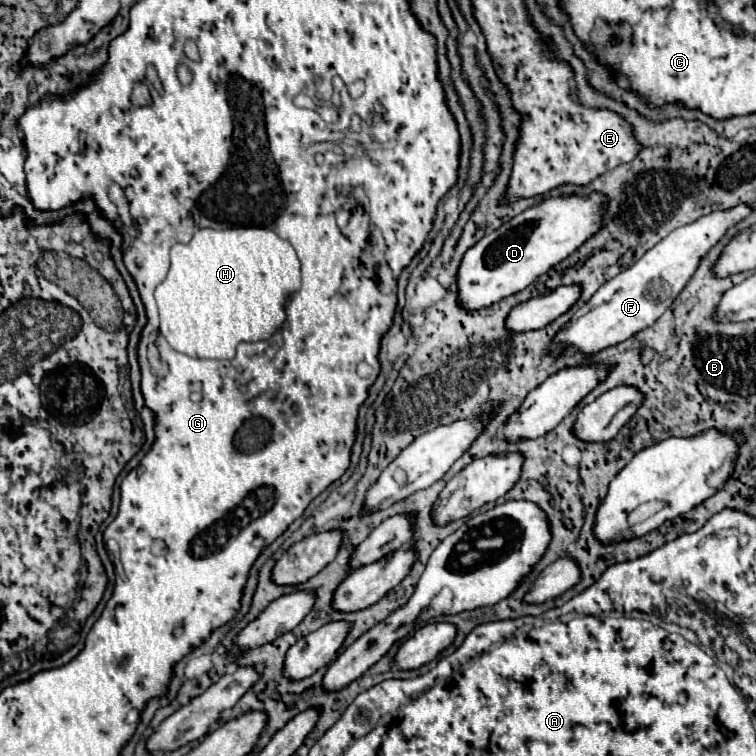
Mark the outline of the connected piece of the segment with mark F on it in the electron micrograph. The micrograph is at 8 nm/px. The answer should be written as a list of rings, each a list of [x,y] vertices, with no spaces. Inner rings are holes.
[[[739,203],[729,209],[711,211],[709,215],[703,215],[697,221],[671,231],[653,249],[649,249],[639,261],[635,261],[631,267],[621,271],[611,281],[607,281],[591,297],[591,301],[587,301],[575,313],[573,321],[569,321],[569,327],[565,327],[561,335],[557,335],[555,343],[575,347],[583,353],[597,353],[653,325],[683,291],[683,287],[699,267],[699,261],[709,253],[709,249],[713,249],[721,241],[721,237],[731,227],[737,227],[749,213],[751,213],[751,207],[747,203]]]

